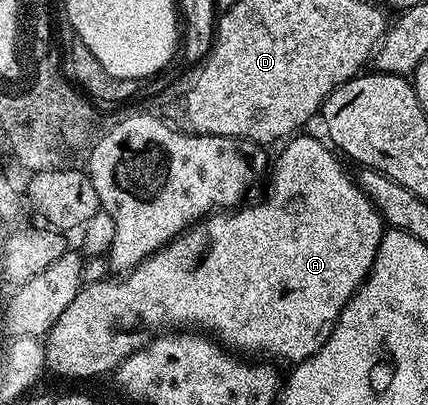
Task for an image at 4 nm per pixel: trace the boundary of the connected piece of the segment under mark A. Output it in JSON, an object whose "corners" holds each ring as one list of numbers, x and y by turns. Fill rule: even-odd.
{"corners":[[293,135,283,145,285,148,281,150,280,157,277,160,275,157,270,168,272,177,268,180,269,196,261,204,245,203,235,210,213,211,197,220,192,227,185,228,175,240,171,240,164,247,159,248,153,256,147,256,138,267,116,279,120,281,100,280,97,284,85,283,74,298,74,302,70,302,70,306,66,306,66,310,62,310,58,322,54,322,54,326,46,334,43,347,47,371,49,373,51,371,57,372,60,376,100,376,103,372,109,371,108,373,111,373,120,367,120,363,127,356,144,347,150,339,150,334,159,333,161,329,199,330,201,333,215,338,233,353,243,354,248,358,267,358,272,362,289,360,289,365,292,366,310,359,330,338,334,326,340,321,342,310,348,305,352,295,364,285,365,278,374,266,374,258,378,254,378,246,384,237,386,225,380,213,370,202,370,198,361,190,359,183,354,179,353,173,351,176,344,169,345,161,323,139,321,139,322,141,315,140,312,136,304,135]]}

